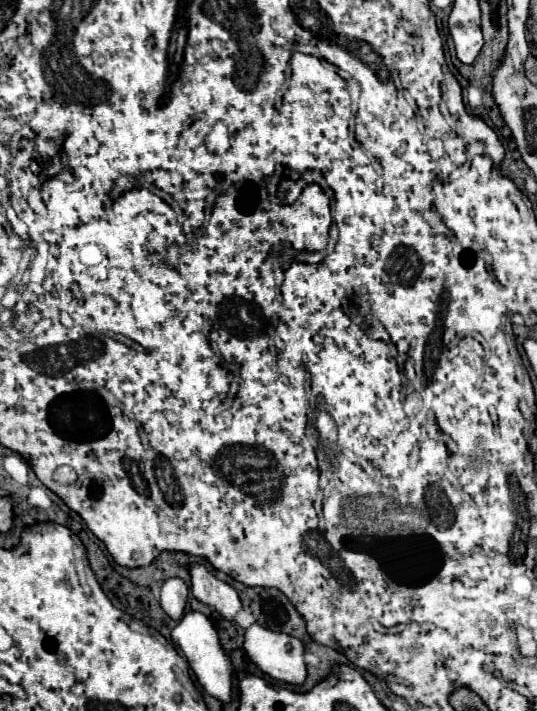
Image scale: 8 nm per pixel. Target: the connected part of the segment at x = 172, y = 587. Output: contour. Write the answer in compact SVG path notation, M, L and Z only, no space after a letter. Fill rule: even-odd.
M168 578L160 590L160 606L172 620L180 620L184 616L186 596L188 586L180 578Z

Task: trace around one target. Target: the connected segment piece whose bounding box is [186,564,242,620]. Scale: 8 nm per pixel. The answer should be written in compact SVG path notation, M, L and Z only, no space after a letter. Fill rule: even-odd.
M186 564L186 570L190 574L192 594L200 602L218 610L226 620L234 620L236 612L242 608L238 592L230 584L218 580L202 564Z

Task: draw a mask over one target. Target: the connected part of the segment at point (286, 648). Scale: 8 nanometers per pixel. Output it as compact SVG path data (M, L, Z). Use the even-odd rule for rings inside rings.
M254 622L244 636L244 650L270 678L288 684L302 684L306 680L304 646L298 638L268 630Z

